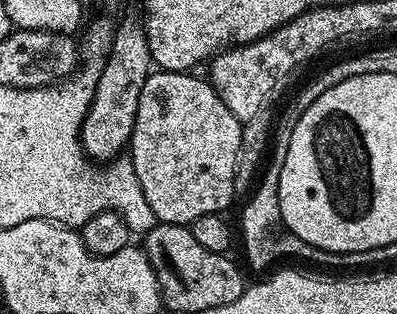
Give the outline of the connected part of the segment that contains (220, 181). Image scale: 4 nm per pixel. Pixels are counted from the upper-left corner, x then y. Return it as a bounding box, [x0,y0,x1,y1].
[131,69,243,224]

